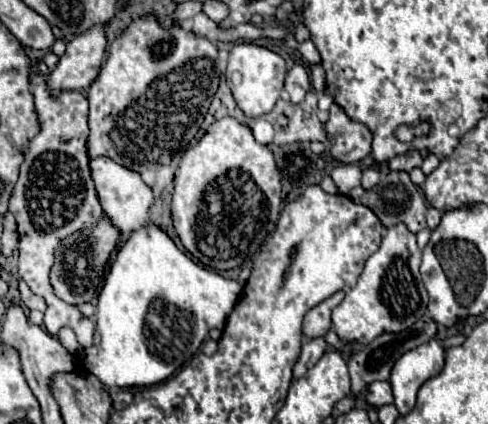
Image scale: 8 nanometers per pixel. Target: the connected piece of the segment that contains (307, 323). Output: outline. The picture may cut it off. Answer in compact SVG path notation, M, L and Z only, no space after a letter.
M337 291L323 303L315 305L303 319L303 335L313 339L313 337L323 337L331 329L331 311L343 301L345 293Z

